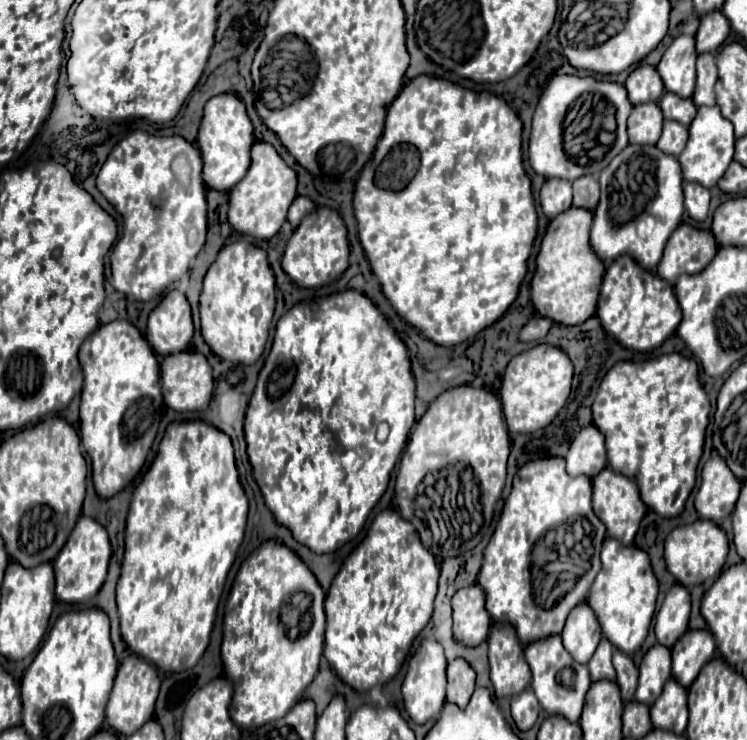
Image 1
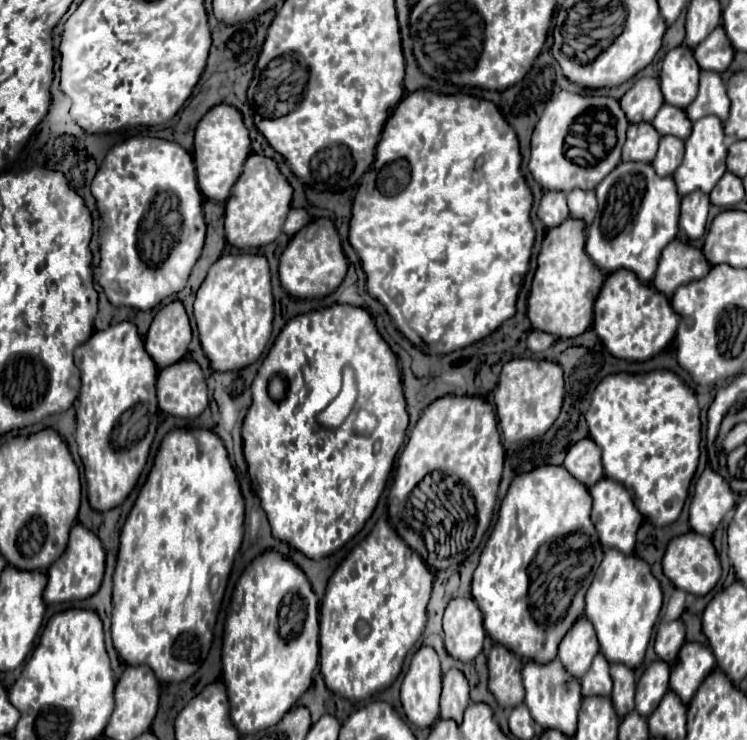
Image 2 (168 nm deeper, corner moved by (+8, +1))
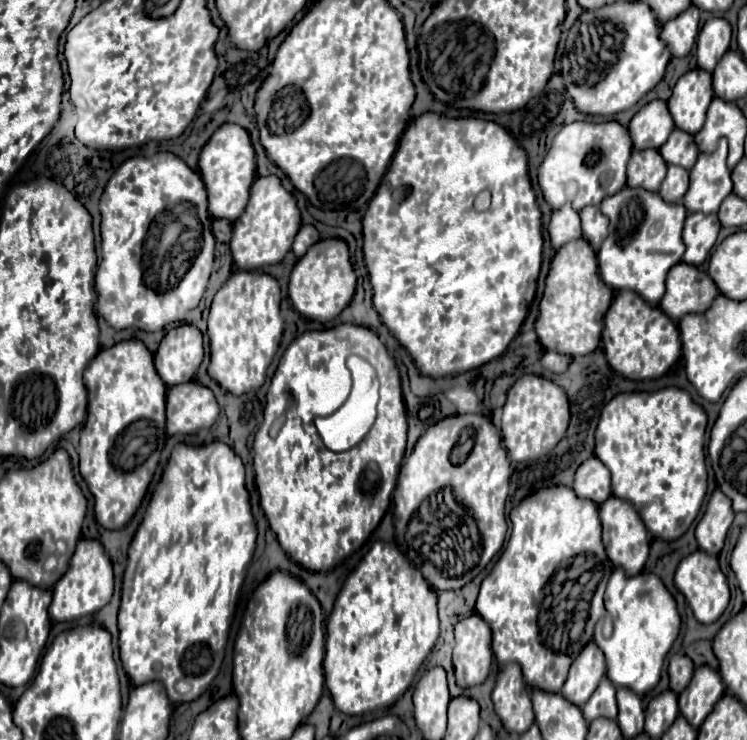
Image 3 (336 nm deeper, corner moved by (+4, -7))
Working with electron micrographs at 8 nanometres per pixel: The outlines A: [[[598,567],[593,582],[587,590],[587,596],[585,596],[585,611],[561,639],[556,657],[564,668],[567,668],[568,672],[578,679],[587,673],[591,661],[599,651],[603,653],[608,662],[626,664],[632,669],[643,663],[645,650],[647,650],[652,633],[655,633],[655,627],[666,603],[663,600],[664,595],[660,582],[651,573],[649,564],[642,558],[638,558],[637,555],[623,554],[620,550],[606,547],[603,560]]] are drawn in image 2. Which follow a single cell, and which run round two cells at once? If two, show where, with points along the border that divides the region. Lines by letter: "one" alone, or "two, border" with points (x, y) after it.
A: two, border (583, 613), (592, 625), (600, 650)

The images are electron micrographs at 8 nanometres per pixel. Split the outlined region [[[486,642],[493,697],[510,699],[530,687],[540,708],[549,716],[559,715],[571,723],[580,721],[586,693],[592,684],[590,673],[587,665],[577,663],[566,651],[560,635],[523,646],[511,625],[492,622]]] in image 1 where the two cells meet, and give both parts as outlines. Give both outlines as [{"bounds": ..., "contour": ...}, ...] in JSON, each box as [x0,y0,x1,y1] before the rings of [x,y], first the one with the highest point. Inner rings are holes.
[{"bounds":[486,622,532,699],"contour":[[[492,622],[486,642],[493,697],[510,699],[528,689],[532,673],[515,629],[511,625]]]},{"bounds":[524,635,591,723],"contour":[[[552,635],[540,641],[524,646],[525,660],[532,673],[530,688],[539,700],[539,706],[549,716],[559,715],[571,723],[580,721],[585,704],[586,693],[591,687],[591,678],[587,665],[574,661],[563,647],[560,635]]]}]

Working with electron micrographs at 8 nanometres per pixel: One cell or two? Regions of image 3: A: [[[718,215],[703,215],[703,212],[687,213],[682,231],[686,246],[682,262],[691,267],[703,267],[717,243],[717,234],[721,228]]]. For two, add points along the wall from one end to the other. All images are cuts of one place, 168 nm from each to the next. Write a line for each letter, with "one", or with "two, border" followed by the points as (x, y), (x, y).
A: one

